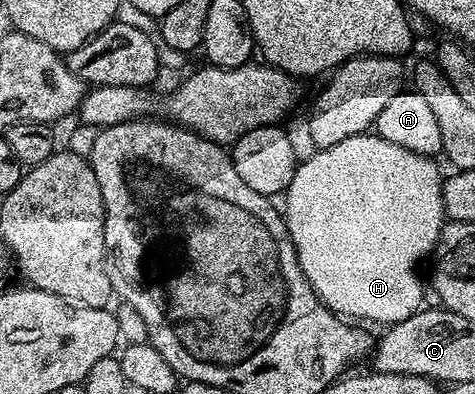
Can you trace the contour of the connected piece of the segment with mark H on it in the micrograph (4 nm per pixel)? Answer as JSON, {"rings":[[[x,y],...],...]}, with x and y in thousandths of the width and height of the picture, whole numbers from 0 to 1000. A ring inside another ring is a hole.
{"rings":[[[764,340],[724,350],[724,360],[707,360],[707,371],[674,376],[657,391],[657,401],[629,414],[623,442],[615,462],[602,475],[600,492],[606,503],[606,533],[598,543],[602,581],[611,586],[611,602],[619,617],[619,632],[627,637],[627,662],[648,706],[648,716],[661,728],[661,741],[669,759],[695,784],[697,792],[722,805],[743,807],[754,817],[781,812],[787,822],[819,827],[840,822],[855,812],[867,794],[882,789],[888,774],[888,741],[893,711],[880,703],[880,668],[888,657],[903,652],[912,642],[914,627],[922,619],[922,607],[931,591],[943,551],[935,503],[931,500],[933,439],[922,439],[916,409],[903,396],[886,396],[867,381],[851,381],[851,371],[834,371],[817,360],[794,340]]]}

